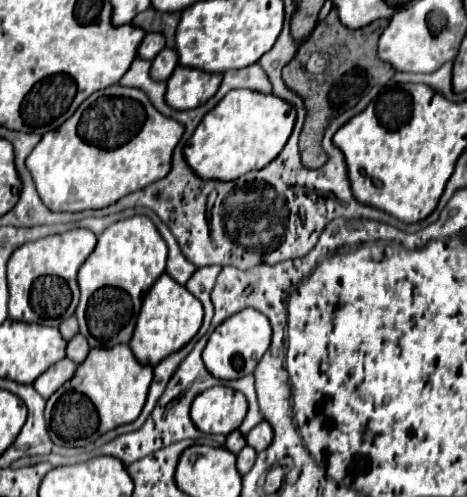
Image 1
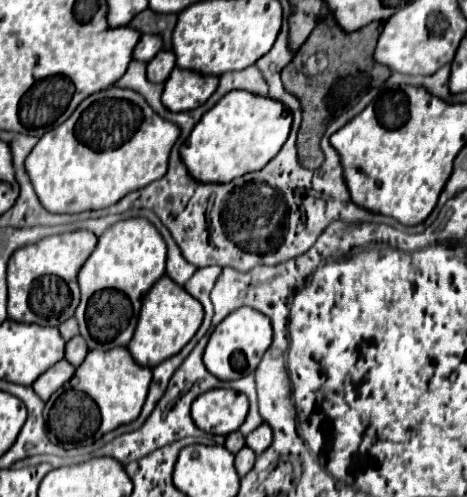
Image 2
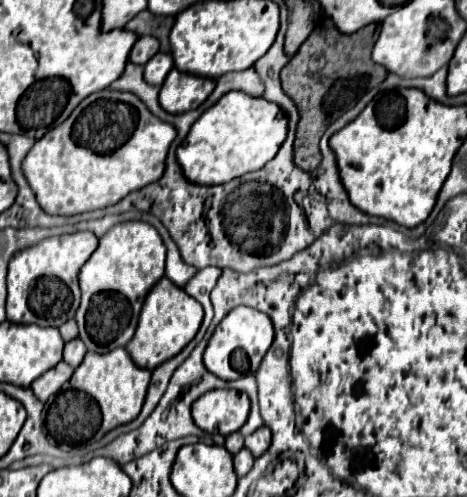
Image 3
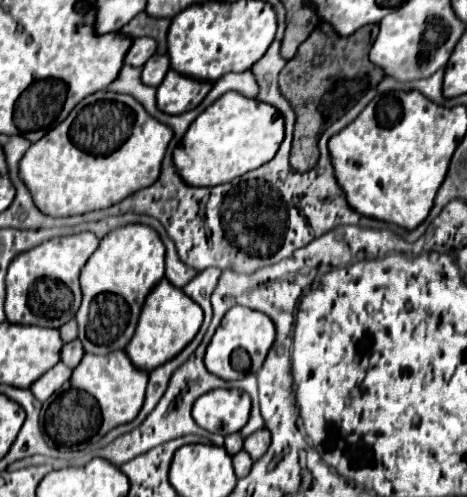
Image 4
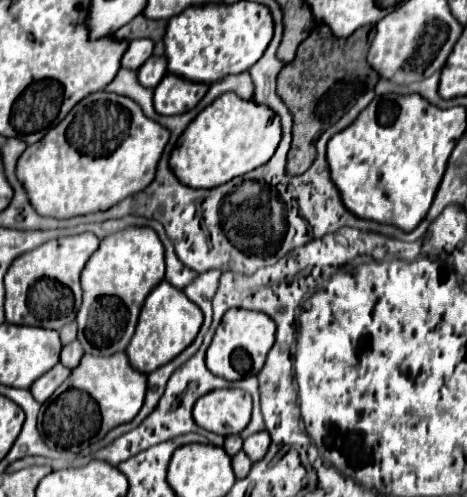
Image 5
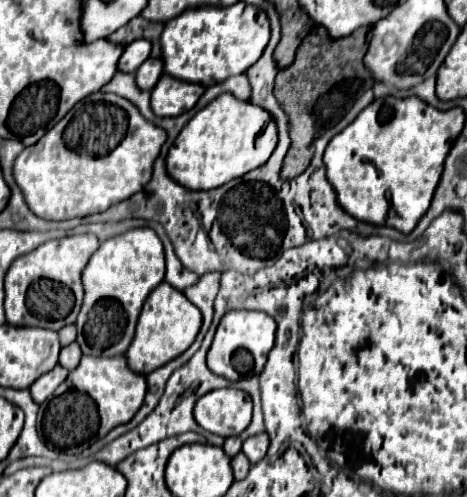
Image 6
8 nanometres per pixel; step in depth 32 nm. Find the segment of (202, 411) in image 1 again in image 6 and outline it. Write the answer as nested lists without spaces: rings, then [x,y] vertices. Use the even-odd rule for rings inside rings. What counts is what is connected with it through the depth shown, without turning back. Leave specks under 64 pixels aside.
[[[224,388],[204,394],[194,406],[196,422],[218,436],[238,436],[252,418],[252,398],[244,390]]]

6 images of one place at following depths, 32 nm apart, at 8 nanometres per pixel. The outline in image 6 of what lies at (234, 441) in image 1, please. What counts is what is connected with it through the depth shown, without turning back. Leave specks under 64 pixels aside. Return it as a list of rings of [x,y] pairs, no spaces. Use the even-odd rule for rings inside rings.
[[[230,436],[230,438],[226,438],[226,442],[224,442],[222,448],[232,458],[232,456],[236,456],[242,450],[242,438],[240,436]]]

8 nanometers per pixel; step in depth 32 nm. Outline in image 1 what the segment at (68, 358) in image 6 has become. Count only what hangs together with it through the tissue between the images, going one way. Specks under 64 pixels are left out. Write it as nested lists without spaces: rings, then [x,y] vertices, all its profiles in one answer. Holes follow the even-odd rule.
[[[76,334],[76,336],[68,342],[66,356],[68,356],[72,362],[80,364],[80,362],[88,356],[88,352],[90,352],[90,346],[88,346],[88,342],[86,342],[86,338],[84,338],[82,334]]]

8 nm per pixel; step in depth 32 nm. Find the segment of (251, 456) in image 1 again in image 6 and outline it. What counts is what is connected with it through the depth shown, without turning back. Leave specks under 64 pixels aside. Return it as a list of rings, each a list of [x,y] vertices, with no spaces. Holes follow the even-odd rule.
[[[238,452],[238,454],[232,458],[232,472],[234,472],[234,478],[236,478],[236,480],[246,478],[248,470],[250,470],[250,460],[246,458],[244,452]]]

